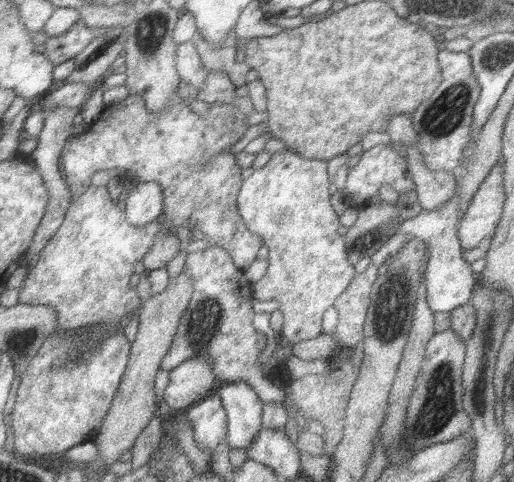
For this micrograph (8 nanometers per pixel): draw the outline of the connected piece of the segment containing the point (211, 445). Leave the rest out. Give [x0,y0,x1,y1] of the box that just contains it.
[187,394,229,454]

